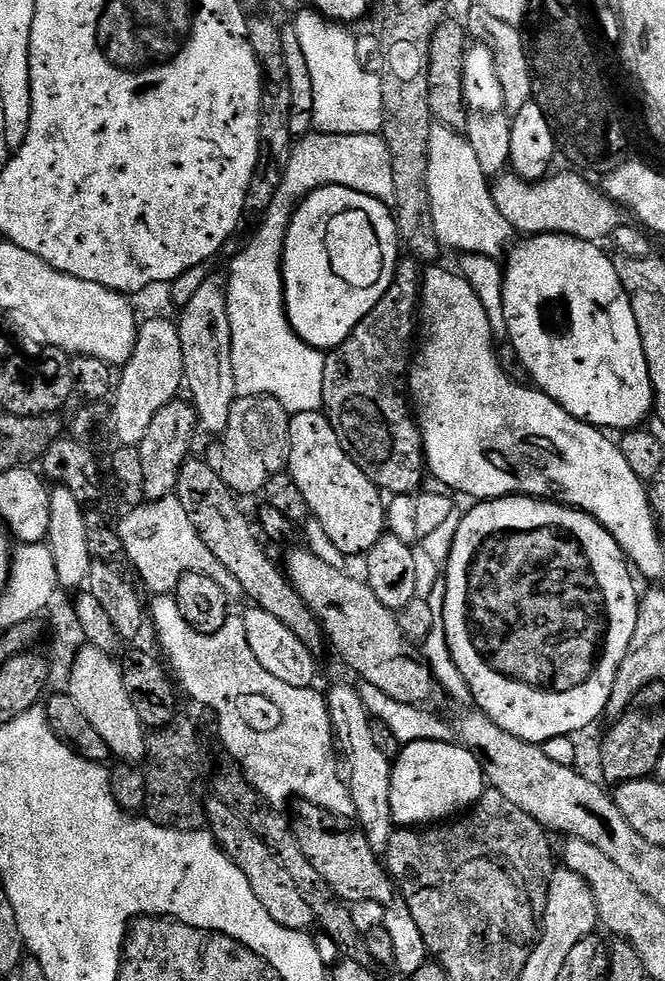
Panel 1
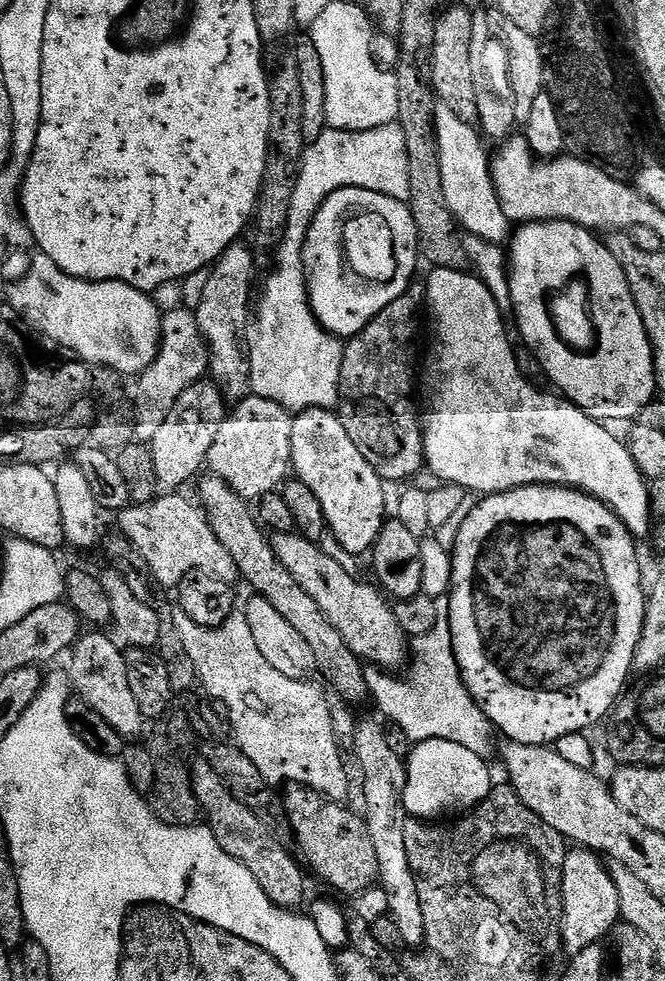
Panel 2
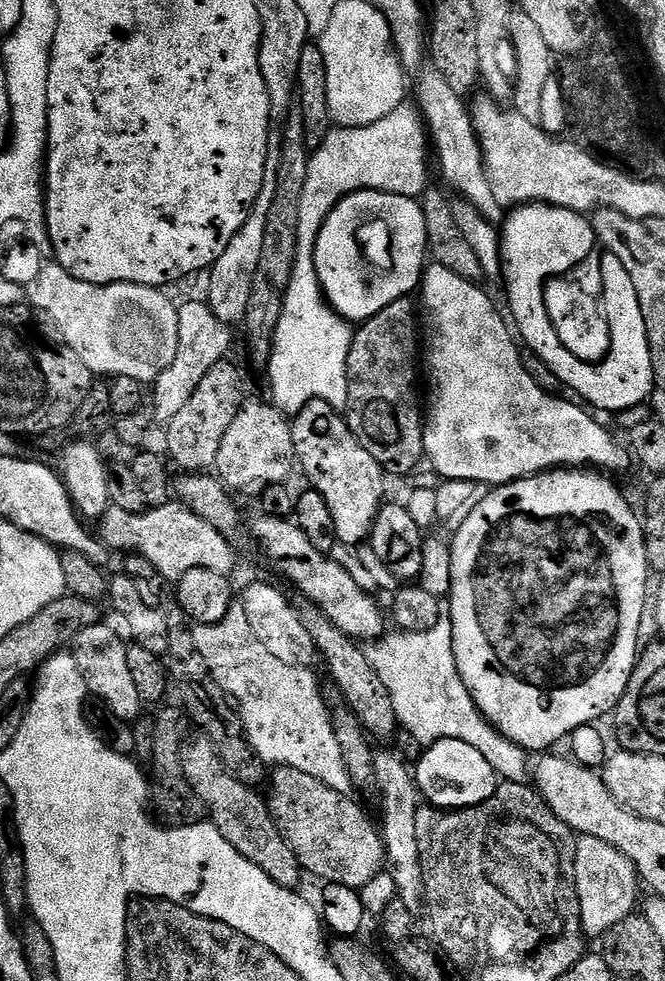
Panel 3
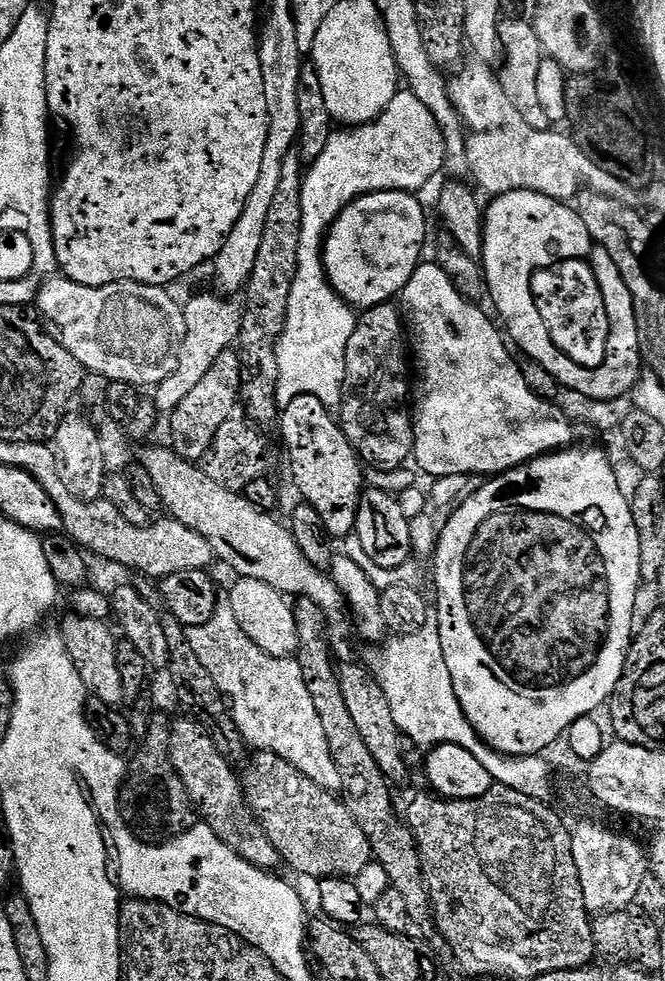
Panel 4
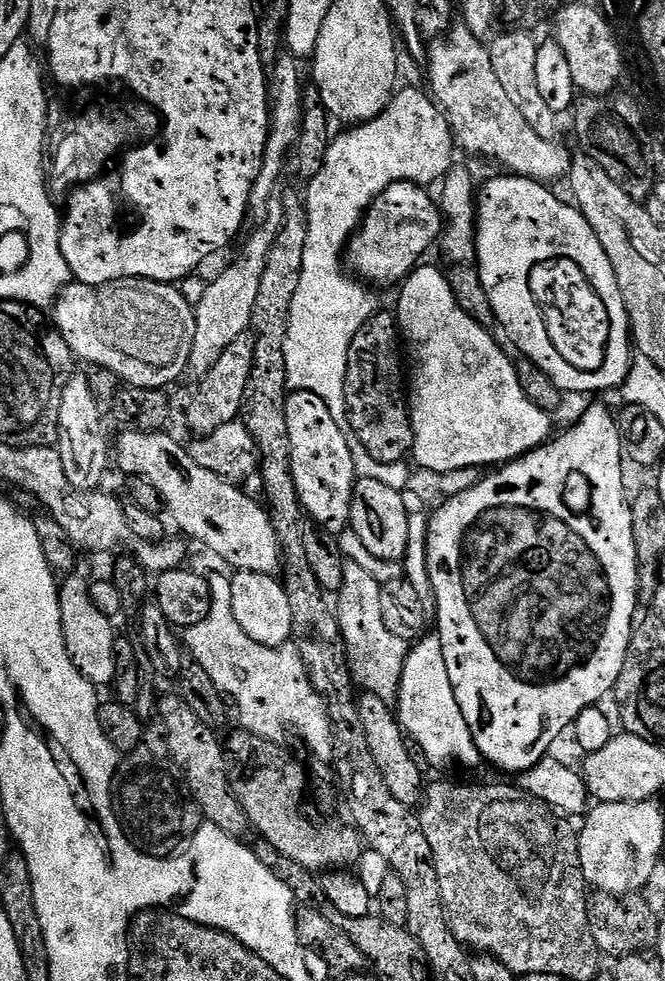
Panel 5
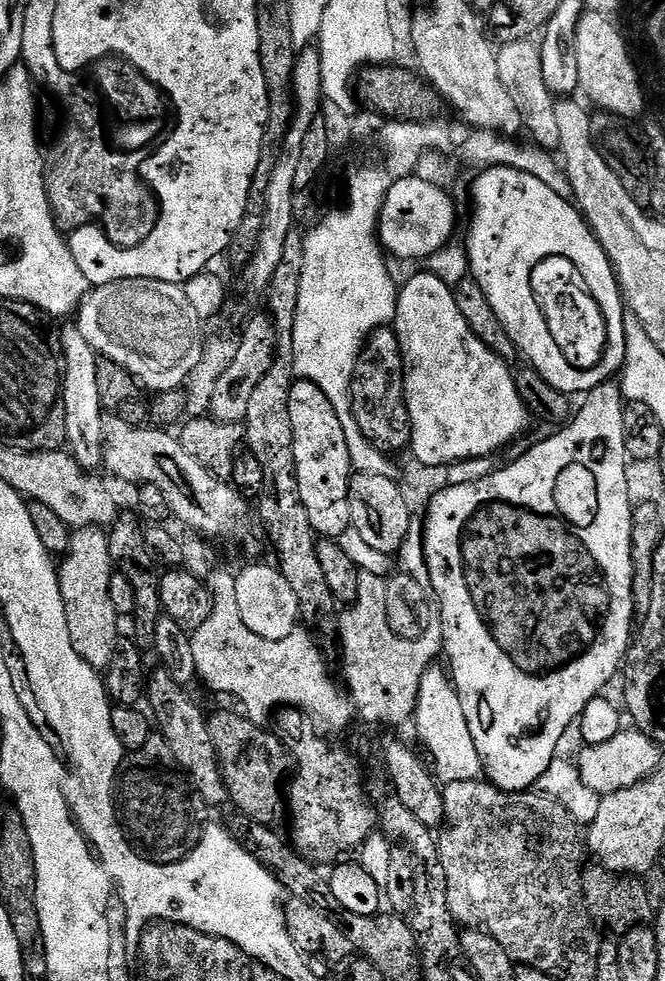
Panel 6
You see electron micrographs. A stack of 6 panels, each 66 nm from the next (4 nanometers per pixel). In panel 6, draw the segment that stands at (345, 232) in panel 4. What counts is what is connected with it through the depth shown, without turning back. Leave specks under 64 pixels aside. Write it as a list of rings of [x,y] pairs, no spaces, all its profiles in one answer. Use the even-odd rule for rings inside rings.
[[[414,175],[402,178],[390,186],[378,225],[380,246],[389,257],[423,262],[453,239],[458,204],[451,195],[448,197],[444,192],[447,191],[441,185],[424,182]]]

